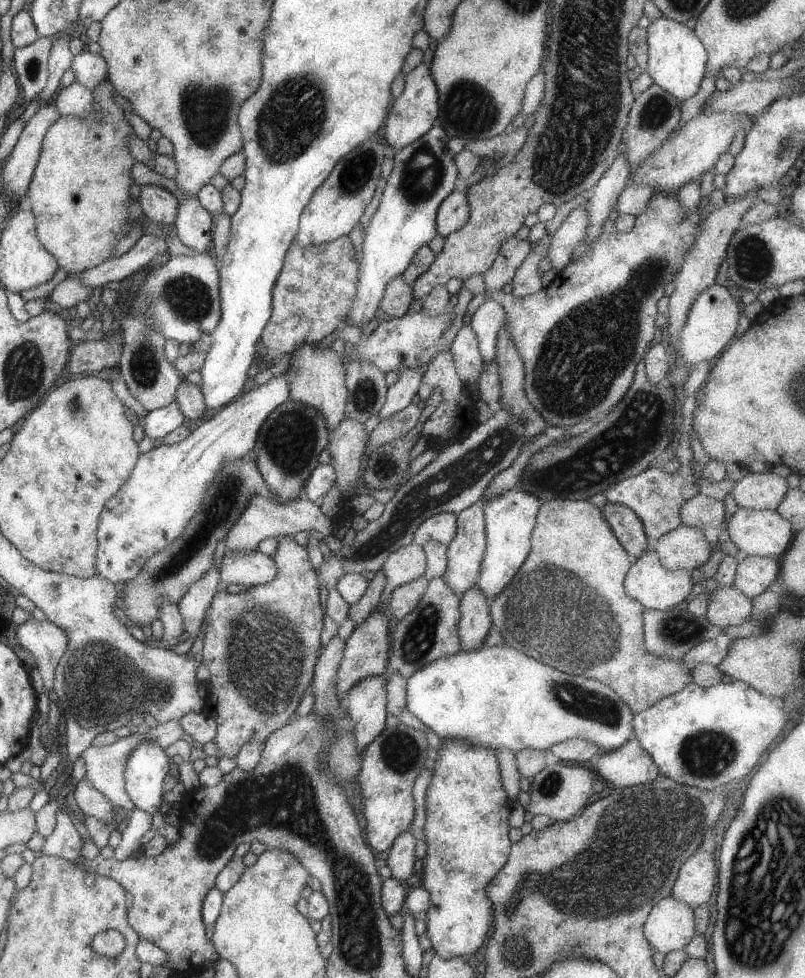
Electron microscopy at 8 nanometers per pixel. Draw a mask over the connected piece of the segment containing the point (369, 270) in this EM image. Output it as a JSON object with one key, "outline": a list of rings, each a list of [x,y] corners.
{"outline":[[[434,124],[427,132],[423,133],[423,136],[395,153],[393,168],[382,190],[379,204],[364,230],[363,256],[358,262],[358,271],[356,272],[356,293],[347,311],[347,317],[352,322],[351,326],[361,327],[372,318],[375,309],[378,307],[378,302],[383,296],[385,285],[394,276],[401,275],[405,267],[411,262],[415,251],[426,245],[437,234],[435,228],[437,207],[456,188],[455,182],[459,180],[458,168],[454,163],[454,154],[445,147],[448,139],[446,132],[438,124]]]}

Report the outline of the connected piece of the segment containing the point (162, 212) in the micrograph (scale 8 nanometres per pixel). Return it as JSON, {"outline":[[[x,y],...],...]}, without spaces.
{"outline":[[[141,185],[137,198],[145,218],[160,225],[173,225],[178,215],[178,200],[164,188]]]}

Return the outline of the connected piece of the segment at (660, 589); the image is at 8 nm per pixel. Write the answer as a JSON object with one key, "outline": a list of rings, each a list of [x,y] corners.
{"outline":[[[651,546],[632,560],[631,566],[623,579],[623,588],[627,596],[639,602],[644,609],[663,610],[684,604],[685,596],[689,594],[693,585],[691,575],[686,570],[667,570],[663,568]]]}

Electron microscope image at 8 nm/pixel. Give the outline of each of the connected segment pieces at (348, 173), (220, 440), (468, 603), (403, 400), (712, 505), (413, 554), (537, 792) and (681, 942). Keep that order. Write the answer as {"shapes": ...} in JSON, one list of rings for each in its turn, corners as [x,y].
{"shapes":[[[[369,138],[352,148],[335,164],[329,176],[313,191],[309,202],[301,211],[298,231],[294,238],[299,246],[331,242],[346,235],[360,221],[379,180],[384,148]]],[[[284,374],[270,378],[265,384],[252,388],[245,394],[224,405],[217,414],[205,420],[195,430],[178,443],[153,447],[145,453],[139,453],[127,480],[110,496],[101,509],[96,528],[95,575],[119,586],[139,574],[143,563],[156,552],[175,540],[185,525],[199,510],[202,496],[208,484],[217,476],[220,468],[235,459],[241,459],[255,444],[261,424],[269,413],[288,398],[289,384]]],[[[475,586],[463,591],[459,597],[459,651],[473,650],[482,646],[491,626],[490,602]]],[[[425,366],[423,368],[403,368],[397,380],[387,389],[385,402],[378,412],[380,420],[400,411],[411,402],[421,382],[424,368]]],[[[699,492],[680,506],[681,524],[698,528],[712,546],[721,538],[725,520],[724,502]]],[[[413,542],[394,550],[382,564],[384,578],[386,580],[381,594],[377,610],[387,611],[387,604],[391,591],[400,584],[405,584],[423,576],[426,569],[426,558],[422,545]]],[[[556,761],[545,765],[535,776],[532,776],[529,787],[529,806],[525,811],[533,815],[547,815],[555,821],[566,821],[577,815],[591,796],[591,784],[597,778],[594,772],[583,766],[574,766],[571,763]]],[[[671,895],[663,897],[651,907],[642,933],[653,951],[667,954],[682,949],[691,940],[695,934],[692,909]]]]}

